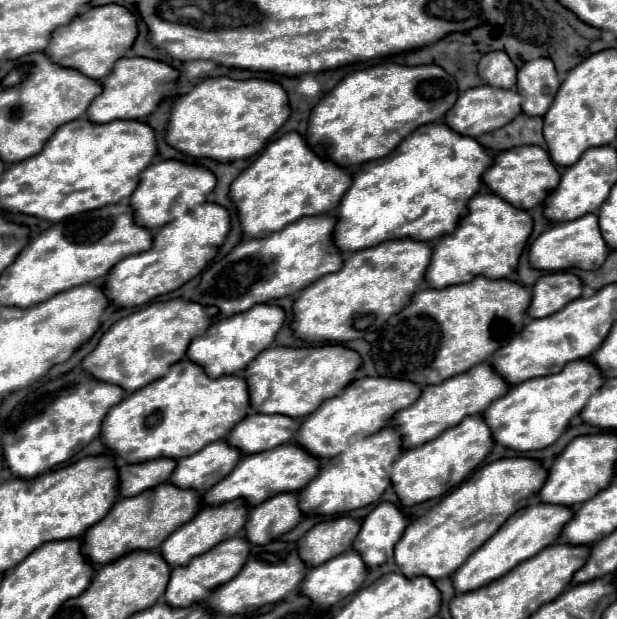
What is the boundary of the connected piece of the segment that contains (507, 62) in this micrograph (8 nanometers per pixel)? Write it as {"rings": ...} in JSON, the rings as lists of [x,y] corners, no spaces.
{"rings":[[[505,51],[485,53],[477,65],[479,77],[493,87],[515,89],[517,87],[517,67]]]}

